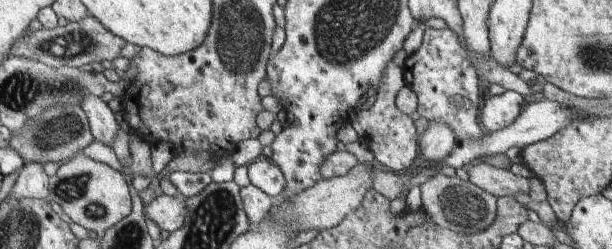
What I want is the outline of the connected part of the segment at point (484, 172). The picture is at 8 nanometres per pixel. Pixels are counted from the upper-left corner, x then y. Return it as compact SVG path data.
M482 161L466 169L466 172L470 176L470 182L497 198L510 196L517 199L519 195L530 193L530 179L517 176L508 168L497 168Z

